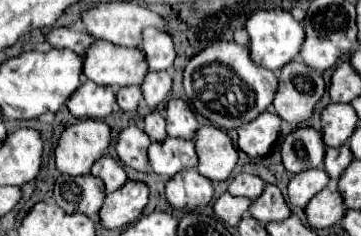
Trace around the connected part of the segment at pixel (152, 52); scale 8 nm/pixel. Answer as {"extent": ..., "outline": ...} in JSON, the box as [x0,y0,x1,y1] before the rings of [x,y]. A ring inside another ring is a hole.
{"extent":[143,27,175,71],"outline":[[[153,27],[143,31],[143,51],[147,53],[147,61],[151,71],[167,71],[175,61],[175,47],[167,33],[161,33]]]}

